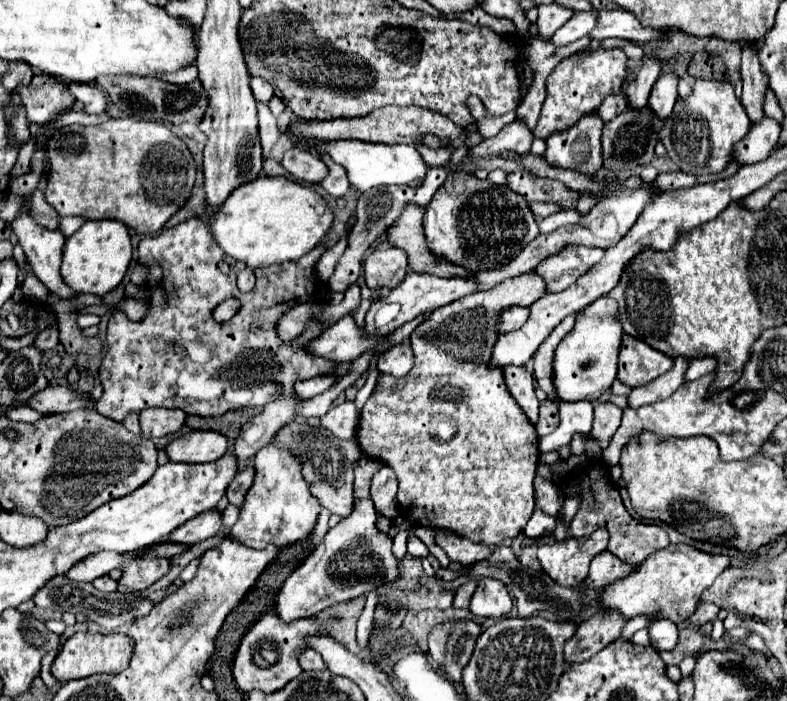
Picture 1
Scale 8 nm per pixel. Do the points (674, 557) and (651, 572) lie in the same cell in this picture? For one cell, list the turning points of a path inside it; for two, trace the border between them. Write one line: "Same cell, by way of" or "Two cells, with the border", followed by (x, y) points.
Same cell, by way of (665, 565)

